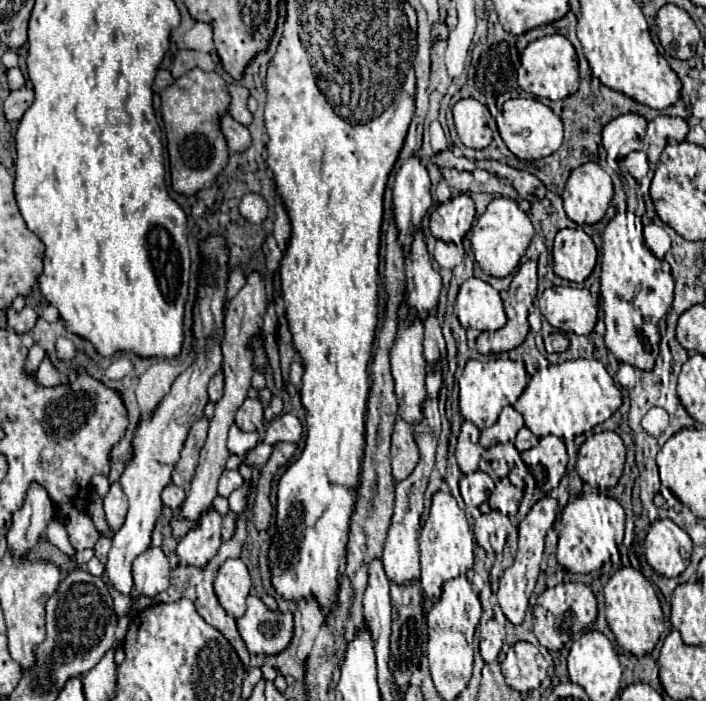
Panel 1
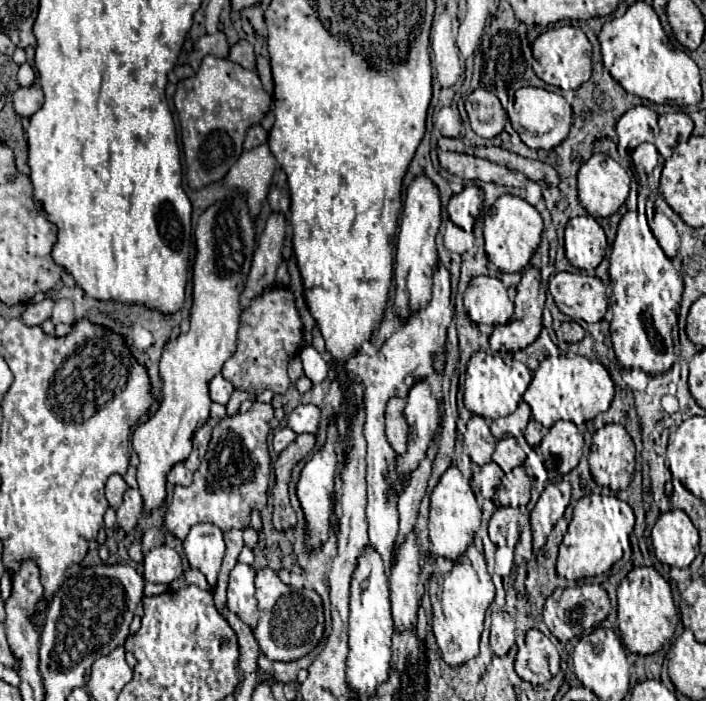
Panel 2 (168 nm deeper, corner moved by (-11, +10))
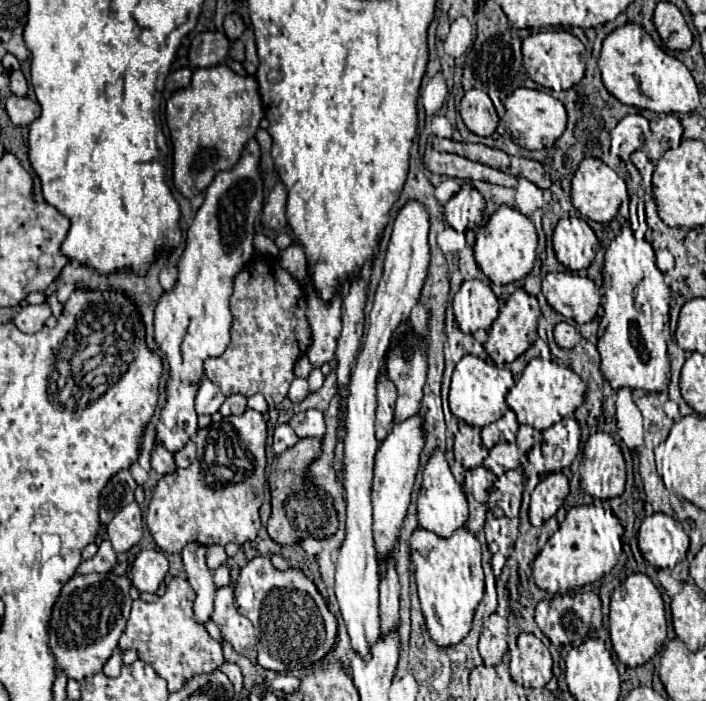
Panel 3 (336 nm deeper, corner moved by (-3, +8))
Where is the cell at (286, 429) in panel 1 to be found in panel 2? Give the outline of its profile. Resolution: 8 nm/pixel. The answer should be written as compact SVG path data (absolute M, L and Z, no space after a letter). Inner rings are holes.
M299 404L287 418L287 426L295 432L295 434L315 434L317 426L319 426L319 408L313 404Z

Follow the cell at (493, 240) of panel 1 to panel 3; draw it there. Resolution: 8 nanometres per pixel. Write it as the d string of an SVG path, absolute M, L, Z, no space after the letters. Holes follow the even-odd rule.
M501 206L489 218L489 222L481 226L477 232L475 262L493 284L513 284L531 272L537 245L538 236L533 222L527 216L523 216L519 210Z

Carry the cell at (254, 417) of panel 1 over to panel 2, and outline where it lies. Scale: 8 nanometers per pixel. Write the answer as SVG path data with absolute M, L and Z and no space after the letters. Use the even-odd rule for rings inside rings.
M253 402L249 412L235 414L227 418L223 430L223 420L213 426L213 438L209 450L193 474L191 486L177 486L173 492L171 506L165 514L165 526L177 538L185 540L191 526L199 522L211 522L223 532L231 528L243 530L249 526L251 508L263 510L267 504L267 482L269 482L269 452L267 452L267 434L269 420L273 418L271 404Z

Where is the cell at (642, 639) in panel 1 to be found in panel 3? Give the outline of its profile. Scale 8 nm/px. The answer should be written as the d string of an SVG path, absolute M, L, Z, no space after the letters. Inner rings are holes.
M631 574L623 582L623 586L613 592L609 612L609 636L619 662L627 668L637 668L645 664L661 648L667 636L667 618L661 594L649 576Z

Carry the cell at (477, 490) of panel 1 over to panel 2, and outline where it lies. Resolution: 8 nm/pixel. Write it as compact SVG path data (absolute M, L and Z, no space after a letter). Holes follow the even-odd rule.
M493 461L481 467L476 479L480 483L481 494L484 498L493 498L503 475L502 469Z

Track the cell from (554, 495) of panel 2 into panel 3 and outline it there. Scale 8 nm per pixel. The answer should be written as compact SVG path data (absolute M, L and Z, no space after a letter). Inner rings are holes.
M563 472L547 474L531 492L529 520L533 526L541 526L545 520L555 516L557 508L569 494L569 480Z

